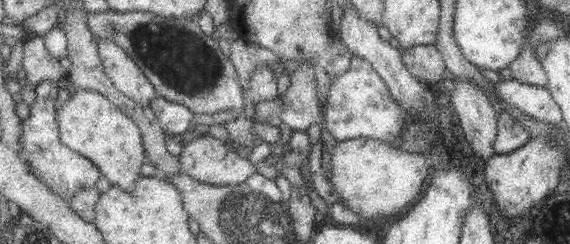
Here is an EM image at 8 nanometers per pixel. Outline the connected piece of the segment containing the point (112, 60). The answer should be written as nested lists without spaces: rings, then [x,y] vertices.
[[[101,41],[99,47],[108,76],[124,94],[148,106],[155,98],[162,97],[149,75],[125,47],[109,41]]]

